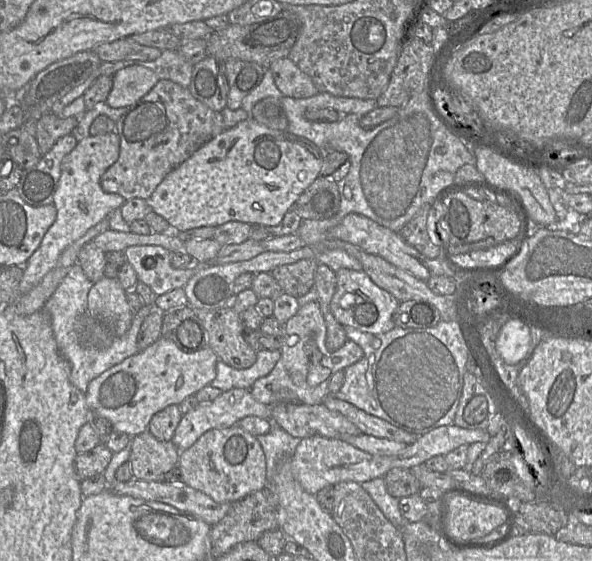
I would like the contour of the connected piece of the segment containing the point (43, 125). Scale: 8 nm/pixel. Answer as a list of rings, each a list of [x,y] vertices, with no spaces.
[[[51,112],[38,119],[36,138],[41,154],[49,152],[59,138],[72,134],[77,124],[76,117],[60,118]]]

